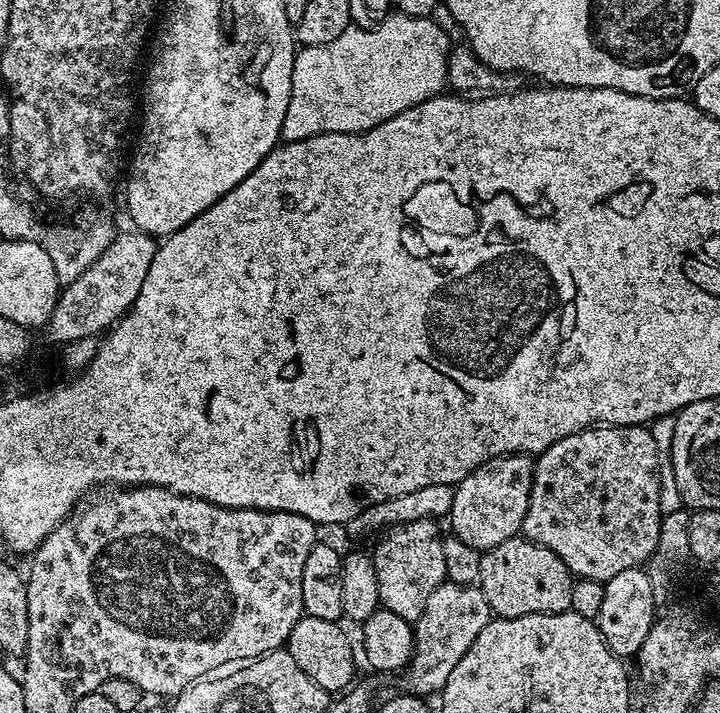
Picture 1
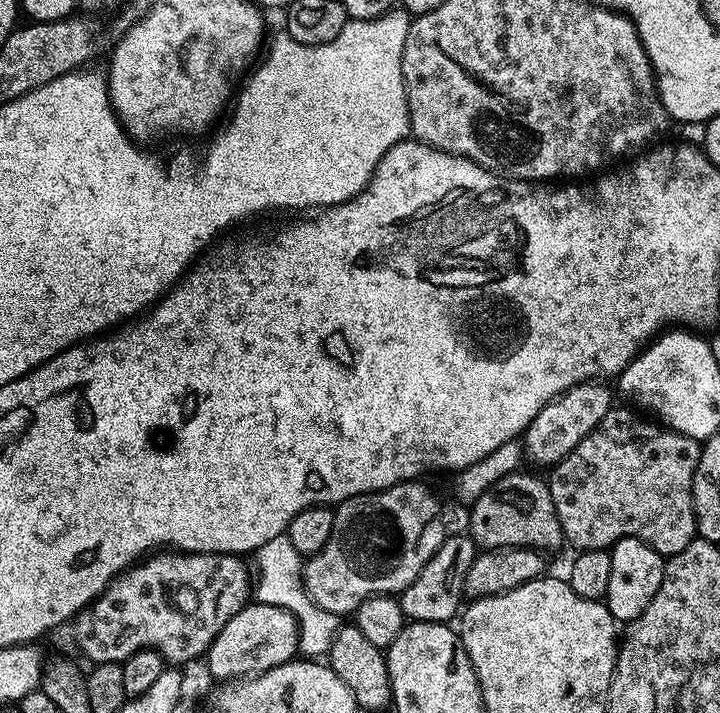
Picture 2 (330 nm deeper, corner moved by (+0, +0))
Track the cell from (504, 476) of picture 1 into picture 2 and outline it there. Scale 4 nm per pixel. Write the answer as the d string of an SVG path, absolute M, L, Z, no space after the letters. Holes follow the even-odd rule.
M604 382L576 384L567 392L560 393L552 403L547 404L536 415L526 433L530 460L532 456L532 460L536 464L548 464L547 466L559 464L561 460L568 457L570 450L574 450L574 446L578 446L578 442L582 442L582 438L590 435L598 426L598 422L602 422L604 415L612 411L614 407L614 401L612 401L613 389L610 390L606 385L596 383Z

